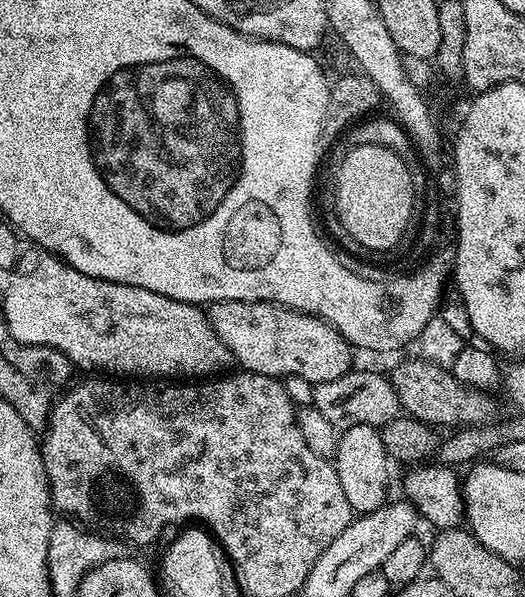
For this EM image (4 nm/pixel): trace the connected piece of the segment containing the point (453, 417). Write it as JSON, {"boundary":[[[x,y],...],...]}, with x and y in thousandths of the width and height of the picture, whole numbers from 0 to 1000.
{"boundary":[[[794,600],[770,603],[749,623],[743,635],[762,668],[762,682],[789,702],[806,704],[821,714],[855,710],[855,719],[905,717],[943,705],[945,677],[935,662],[912,657],[865,633],[859,620],[821,605]]]}

